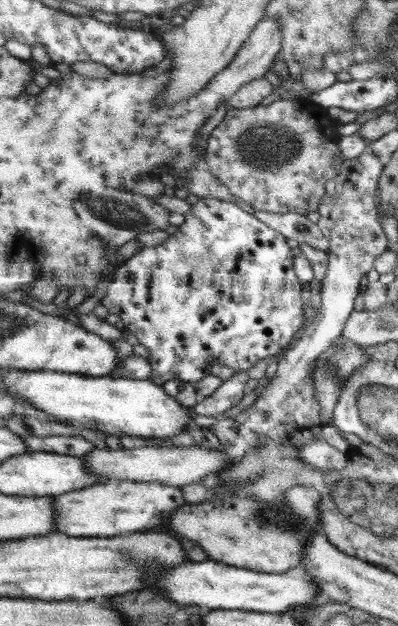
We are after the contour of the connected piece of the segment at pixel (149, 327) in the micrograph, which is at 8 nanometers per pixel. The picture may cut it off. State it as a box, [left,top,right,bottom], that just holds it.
[101,198,303,386]

